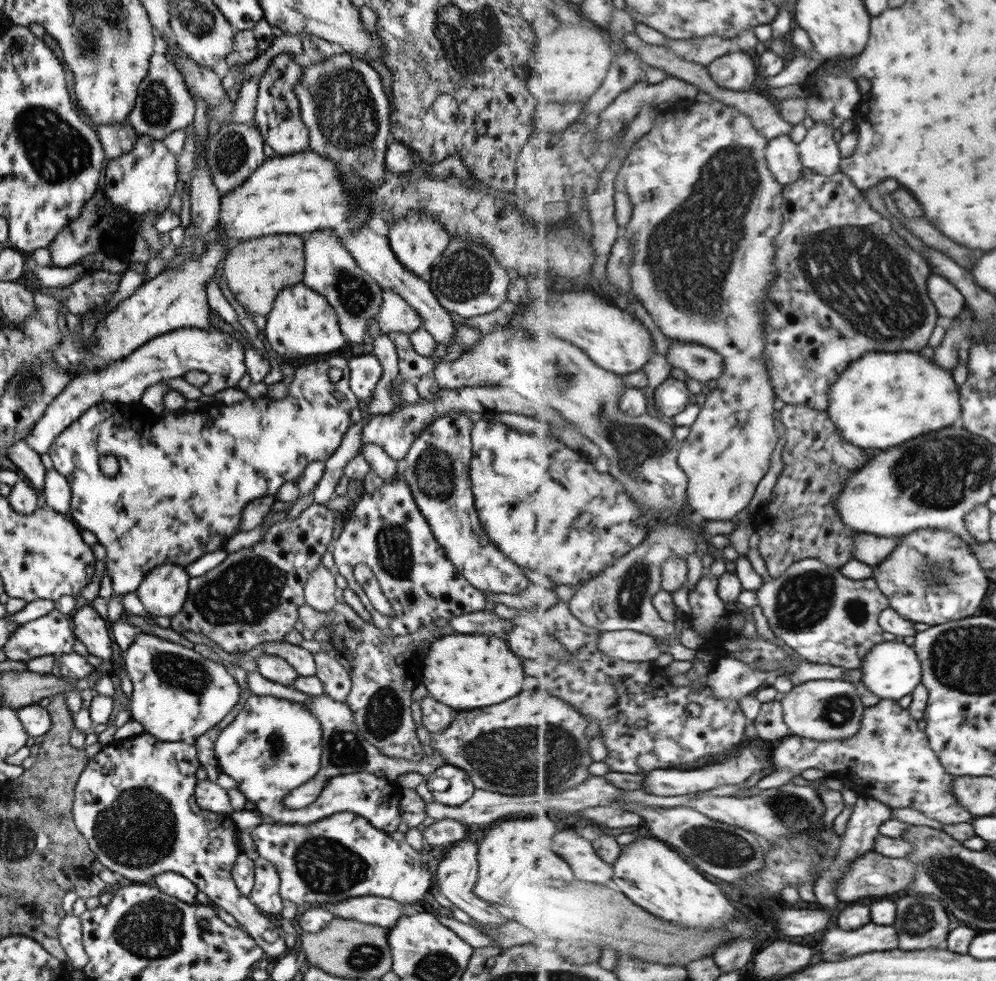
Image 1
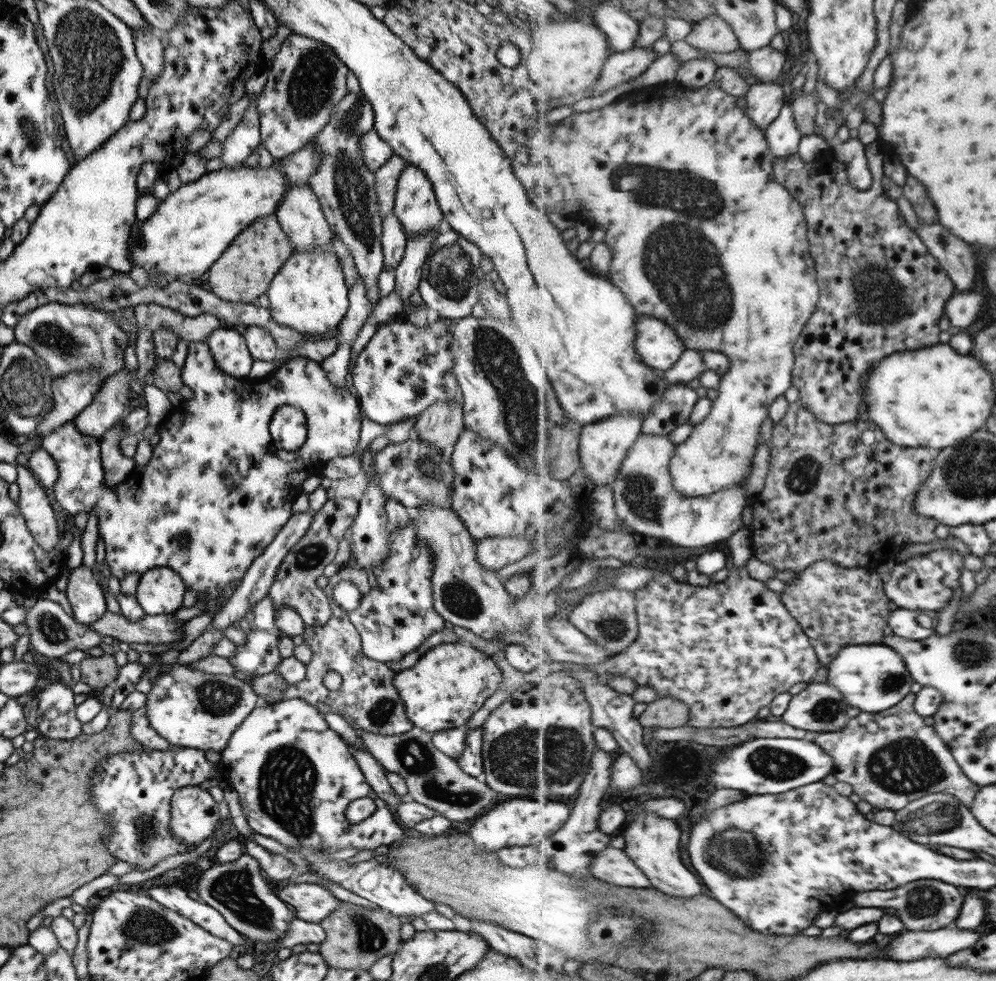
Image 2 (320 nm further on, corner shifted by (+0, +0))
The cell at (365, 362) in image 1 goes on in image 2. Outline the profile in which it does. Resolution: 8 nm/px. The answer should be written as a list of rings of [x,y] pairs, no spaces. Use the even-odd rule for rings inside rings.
[[[405,317],[381,325],[351,368],[351,382],[363,417],[386,425],[402,418],[415,418],[431,404],[458,396],[458,384],[451,374],[452,346],[449,341],[447,319],[442,317],[425,328],[415,328]]]

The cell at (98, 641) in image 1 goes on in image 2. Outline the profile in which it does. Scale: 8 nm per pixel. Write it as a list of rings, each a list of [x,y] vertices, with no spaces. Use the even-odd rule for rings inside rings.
[[[78,566],[68,574],[64,593],[74,620],[81,625],[90,625],[106,611],[101,586],[90,569]]]

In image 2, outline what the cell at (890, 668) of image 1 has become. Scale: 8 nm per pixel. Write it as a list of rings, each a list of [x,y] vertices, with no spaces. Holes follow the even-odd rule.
[[[882,643],[858,644],[842,648],[829,663],[827,682],[838,688],[850,706],[862,712],[881,712],[895,707],[908,694],[915,681],[903,657]]]

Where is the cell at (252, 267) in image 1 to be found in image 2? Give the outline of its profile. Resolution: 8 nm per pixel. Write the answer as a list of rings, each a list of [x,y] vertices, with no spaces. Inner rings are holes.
[[[273,213],[255,219],[248,224],[233,240],[231,244],[221,253],[221,256],[205,272],[204,280],[209,286],[209,291],[220,300],[239,303],[254,303],[257,298],[265,294],[270,280],[281,268],[281,265],[293,252],[293,246],[288,241],[287,235],[281,230]]]

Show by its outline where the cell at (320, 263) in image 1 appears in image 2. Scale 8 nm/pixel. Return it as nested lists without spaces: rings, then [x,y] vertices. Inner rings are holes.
[[[291,186],[287,189],[277,203],[274,210],[276,221],[281,230],[287,235],[288,241],[293,246],[293,251],[333,251],[331,247],[331,230],[323,216],[318,198],[308,186]]]

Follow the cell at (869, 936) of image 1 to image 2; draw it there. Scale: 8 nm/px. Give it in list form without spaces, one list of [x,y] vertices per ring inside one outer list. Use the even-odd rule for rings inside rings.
[[[949,926],[935,932],[905,932],[889,944],[889,956],[893,960],[923,960],[923,958],[947,958],[955,952],[967,950],[979,942],[979,932]]]

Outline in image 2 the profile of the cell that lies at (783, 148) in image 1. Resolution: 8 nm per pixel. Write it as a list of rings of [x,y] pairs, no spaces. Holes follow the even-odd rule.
[[[787,104],[775,122],[766,130],[769,146],[776,157],[788,157],[799,152],[803,133],[797,126],[793,108]]]

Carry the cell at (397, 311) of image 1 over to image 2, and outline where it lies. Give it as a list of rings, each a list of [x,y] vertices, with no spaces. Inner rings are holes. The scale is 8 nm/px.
[[[391,212],[382,217],[380,245],[385,266],[395,268],[402,259],[406,236],[400,220]]]

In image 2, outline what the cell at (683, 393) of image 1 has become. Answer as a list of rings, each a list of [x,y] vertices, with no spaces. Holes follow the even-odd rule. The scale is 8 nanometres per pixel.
[[[695,384],[671,385],[664,396],[664,400],[658,402],[644,419],[642,433],[645,435],[669,435],[677,426],[681,426],[690,420],[699,399],[699,394],[695,391]]]

